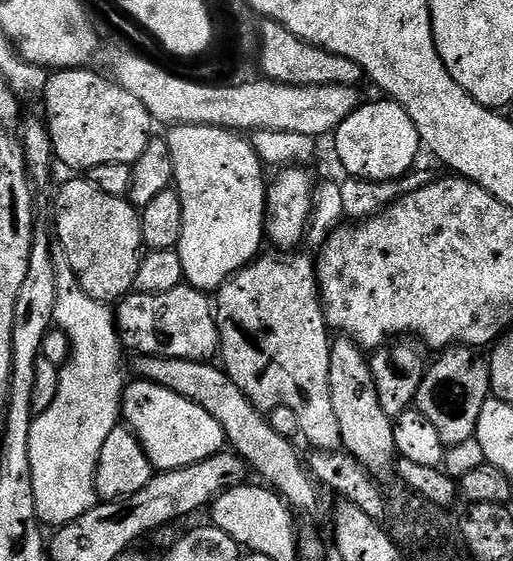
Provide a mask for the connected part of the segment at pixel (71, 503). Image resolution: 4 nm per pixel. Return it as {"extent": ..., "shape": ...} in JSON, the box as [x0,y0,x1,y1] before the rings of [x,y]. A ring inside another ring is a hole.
{"extent":[31,249,127,529],"shape":[[[57,249],[53,253],[55,265],[55,285],[57,286],[57,304],[53,310],[53,321],[56,330],[61,331],[69,339],[72,354],[68,362],[60,368],[59,393],[55,393],[55,401],[51,401],[51,409],[36,416],[31,425],[31,481],[35,493],[35,509],[42,524],[60,529],[83,517],[99,500],[95,473],[99,461],[99,449],[103,449],[103,441],[111,434],[111,429],[119,425],[122,418],[121,397],[127,386],[127,378],[121,372],[121,351],[123,344],[117,333],[117,322],[112,310],[106,304],[95,301],[79,285],[71,265],[65,260],[65,252]]]}

